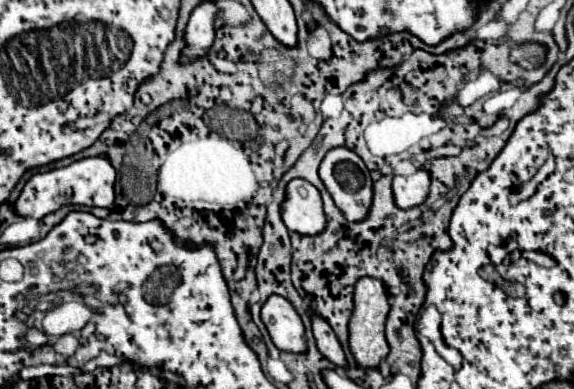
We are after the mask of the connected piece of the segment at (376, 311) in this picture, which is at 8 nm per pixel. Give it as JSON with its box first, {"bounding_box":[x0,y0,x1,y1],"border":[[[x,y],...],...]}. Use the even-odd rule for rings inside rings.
{"bounding_box":[350,276,390,368],"border":[[[370,276],[360,278],[354,288],[354,314],[350,318],[350,350],[356,362],[364,368],[378,368],[380,362],[390,352],[390,346],[384,336],[384,324],[388,312],[390,312],[390,304],[388,304],[388,290],[384,282]]]}

